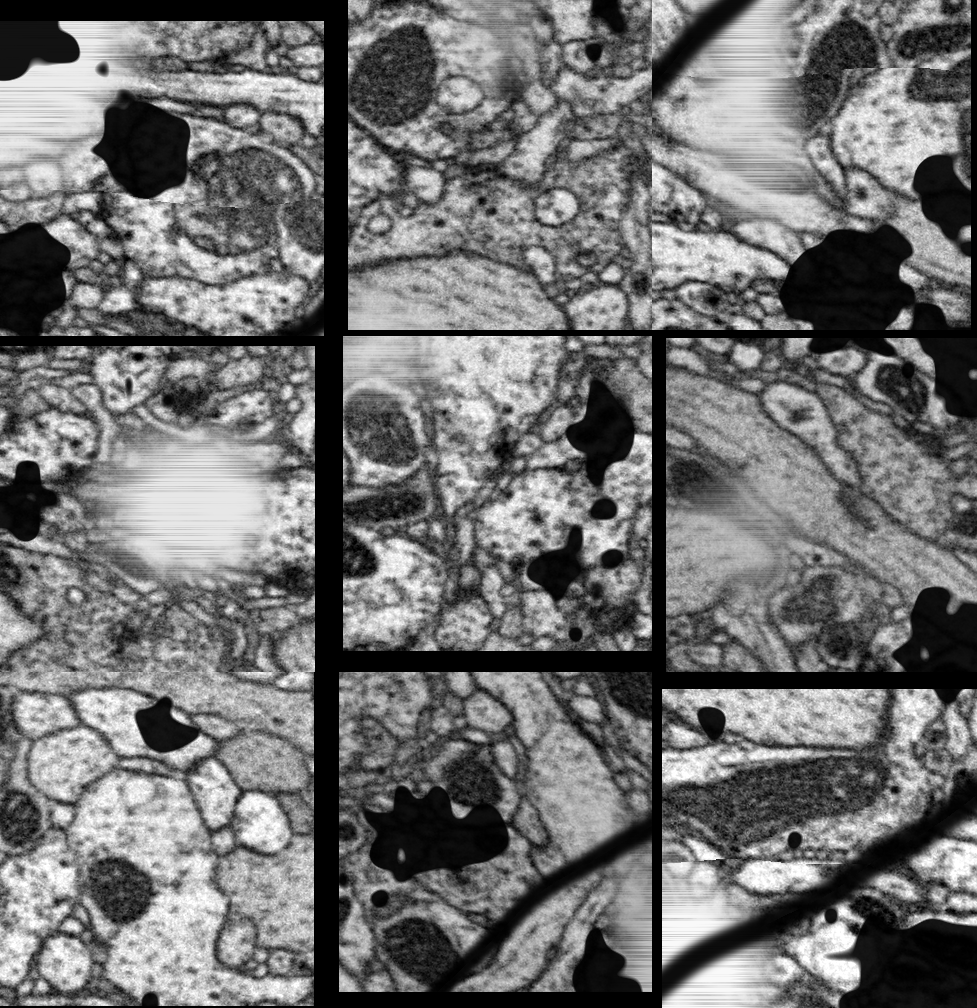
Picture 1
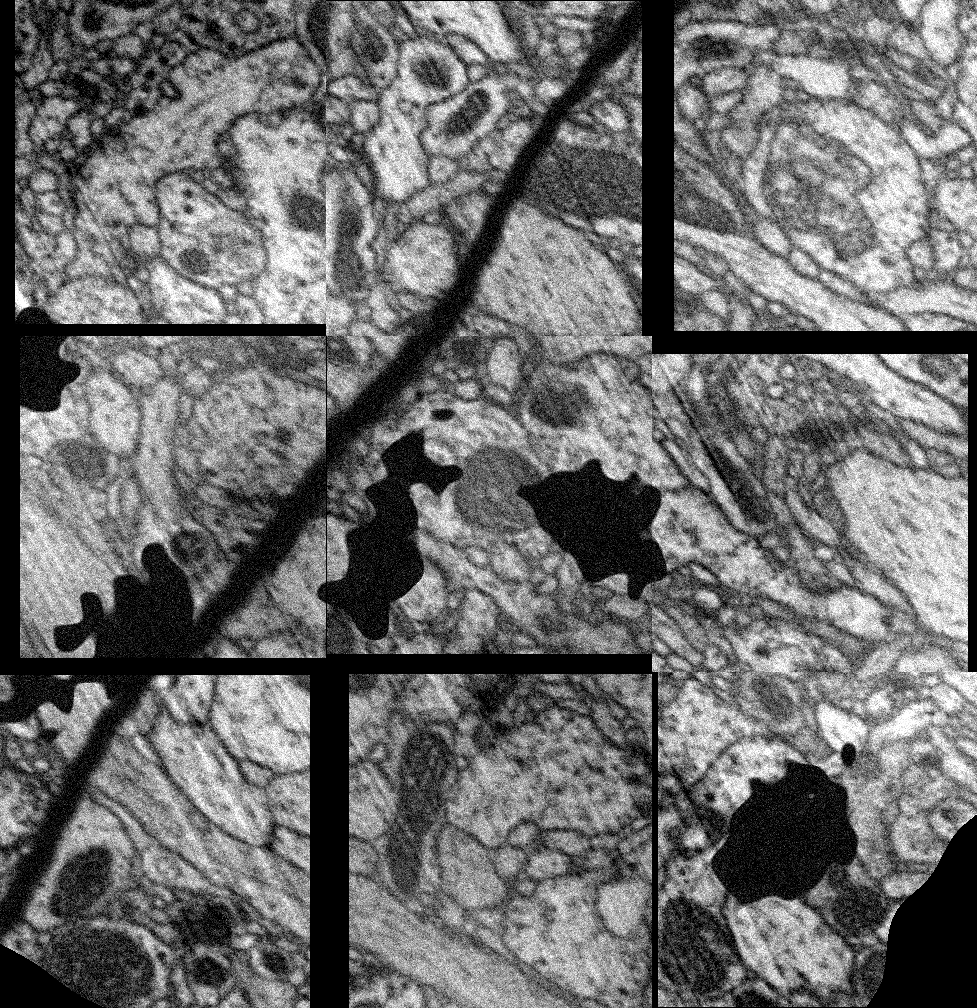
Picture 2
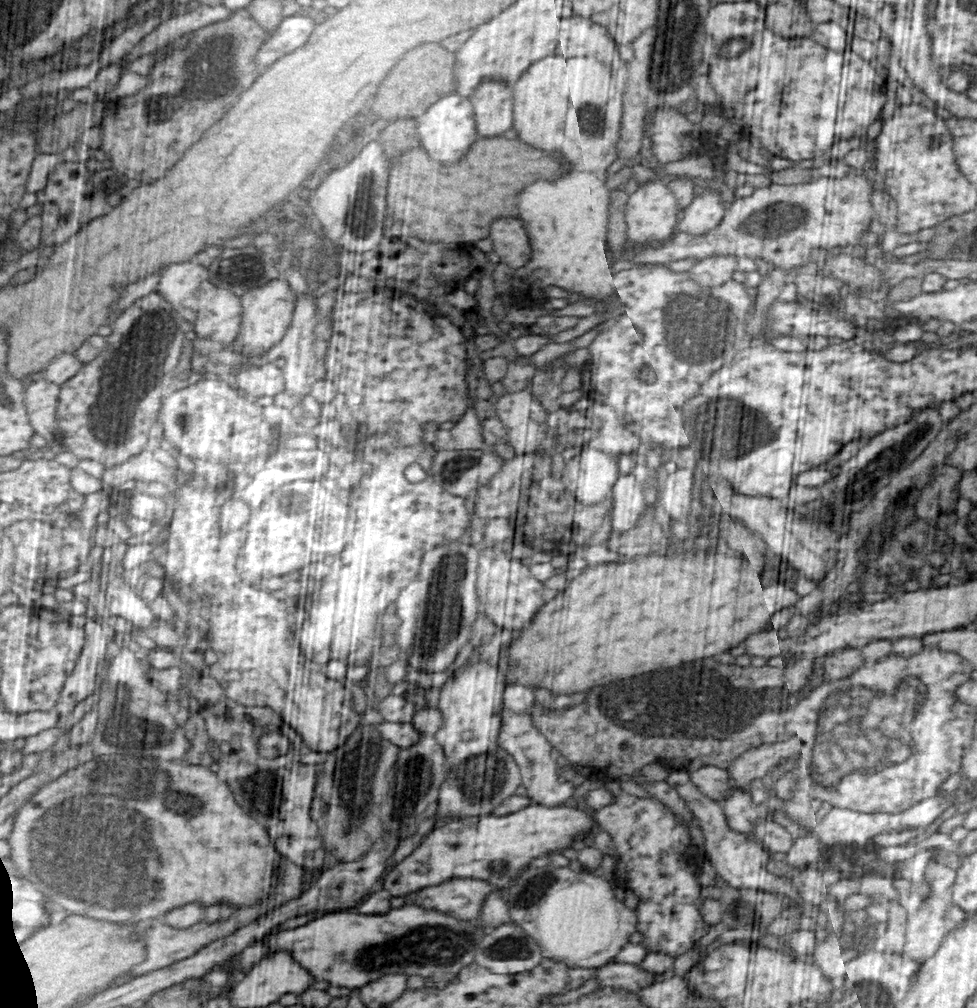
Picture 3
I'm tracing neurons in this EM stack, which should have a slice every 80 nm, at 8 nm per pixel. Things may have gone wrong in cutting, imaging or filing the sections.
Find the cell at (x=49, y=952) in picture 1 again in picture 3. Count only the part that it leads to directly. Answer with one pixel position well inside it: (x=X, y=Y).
(x=650, y=212)

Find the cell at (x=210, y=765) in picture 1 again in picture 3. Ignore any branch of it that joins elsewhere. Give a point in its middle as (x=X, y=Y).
(x=492, y=106)

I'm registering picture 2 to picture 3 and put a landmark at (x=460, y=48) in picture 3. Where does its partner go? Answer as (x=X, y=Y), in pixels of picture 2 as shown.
(x=144, y=732)

